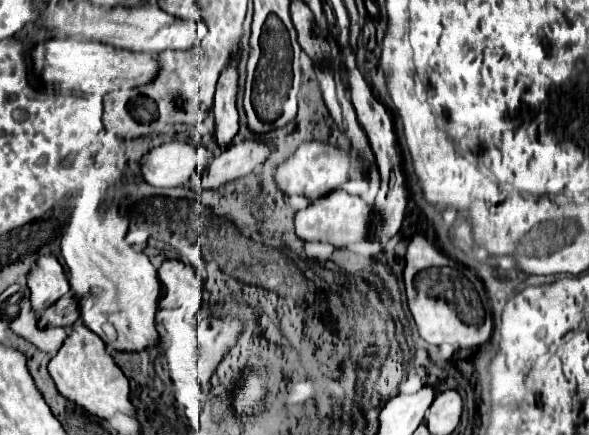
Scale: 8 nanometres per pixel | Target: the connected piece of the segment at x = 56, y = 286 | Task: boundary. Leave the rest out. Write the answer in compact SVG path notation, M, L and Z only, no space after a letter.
M42 256L38 260L36 272L28 274L28 288L32 310L38 316L70 290L66 274L54 256Z

